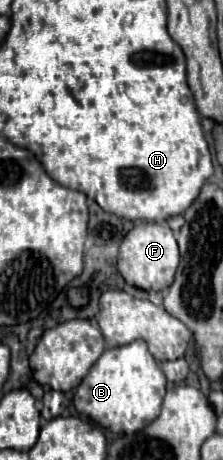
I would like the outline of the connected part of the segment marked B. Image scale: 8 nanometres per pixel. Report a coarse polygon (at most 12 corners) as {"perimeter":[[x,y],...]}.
{"perimeter":[[144,340],[108,348],[74,406],[134,434],[158,416],[166,378]]}

